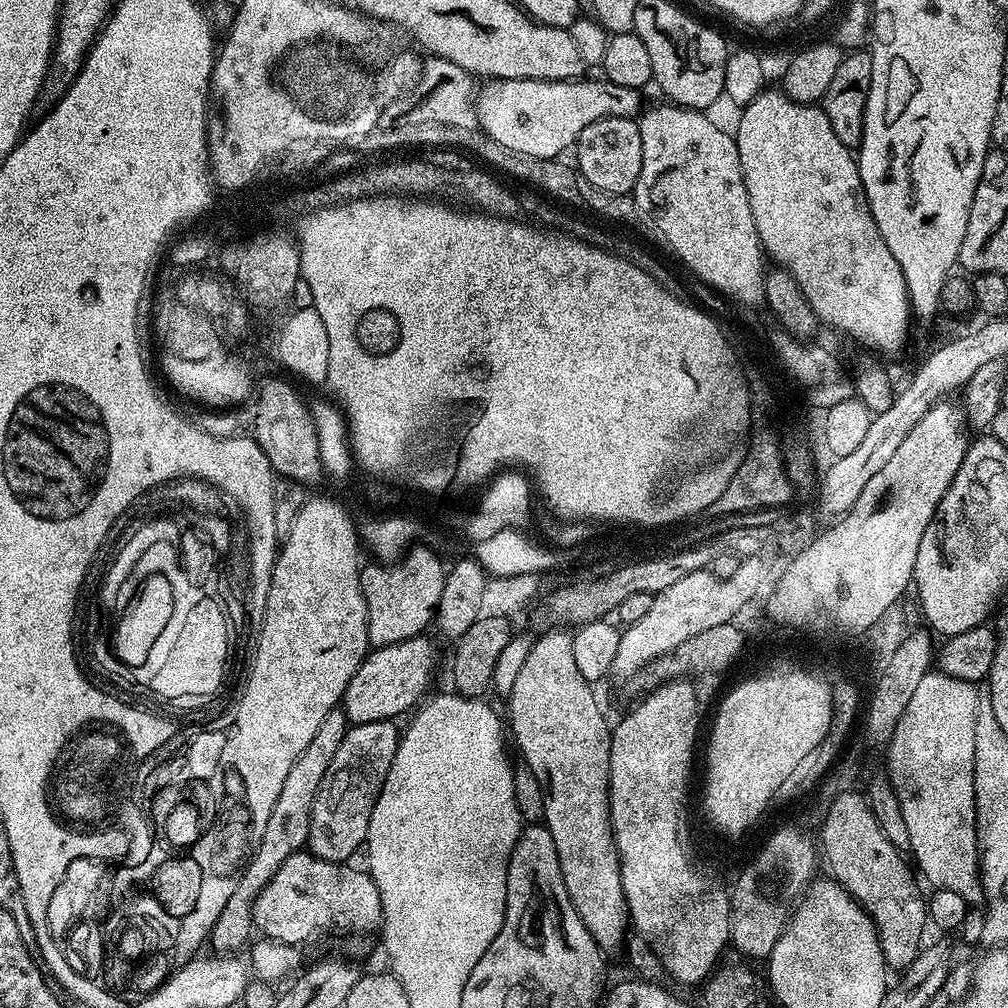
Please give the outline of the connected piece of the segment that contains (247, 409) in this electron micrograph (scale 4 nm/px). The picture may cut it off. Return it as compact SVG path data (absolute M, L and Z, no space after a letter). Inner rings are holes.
M264 376L268 384L261 386L257 397L242 404L246 417L250 418L249 433L257 446L266 454L273 473L289 477L303 484L321 479L318 440L311 411L287 379Z

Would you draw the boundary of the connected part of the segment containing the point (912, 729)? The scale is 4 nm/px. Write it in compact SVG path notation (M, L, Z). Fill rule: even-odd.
M928 671L902 714L892 740L886 745L886 775L898 794L898 802L902 802L902 815L906 817L910 833L910 852L916 855L914 864L919 875L924 875L933 889L945 888L954 890L954 894L962 894L970 906L979 905L985 899L984 887L980 884L980 851L976 841L974 736L982 699L976 690L976 684L948 676L944 671Z

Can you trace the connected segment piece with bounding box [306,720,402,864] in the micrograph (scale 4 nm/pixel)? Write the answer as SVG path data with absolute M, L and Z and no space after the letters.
M390 720L353 724L348 729L342 746L330 761L330 770L322 778L318 798L310 820L310 834L306 845L313 856L335 864L351 861L356 851L365 847L370 826L370 814L378 794L390 774L390 762L400 745L401 729Z

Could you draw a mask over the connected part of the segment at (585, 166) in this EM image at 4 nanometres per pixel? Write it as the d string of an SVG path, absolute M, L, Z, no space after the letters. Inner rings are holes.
M607 116L598 122L590 122L586 130L576 139L575 167L579 175L598 191L610 191L615 195L626 195L633 191L642 169L642 134L640 125L630 116Z

